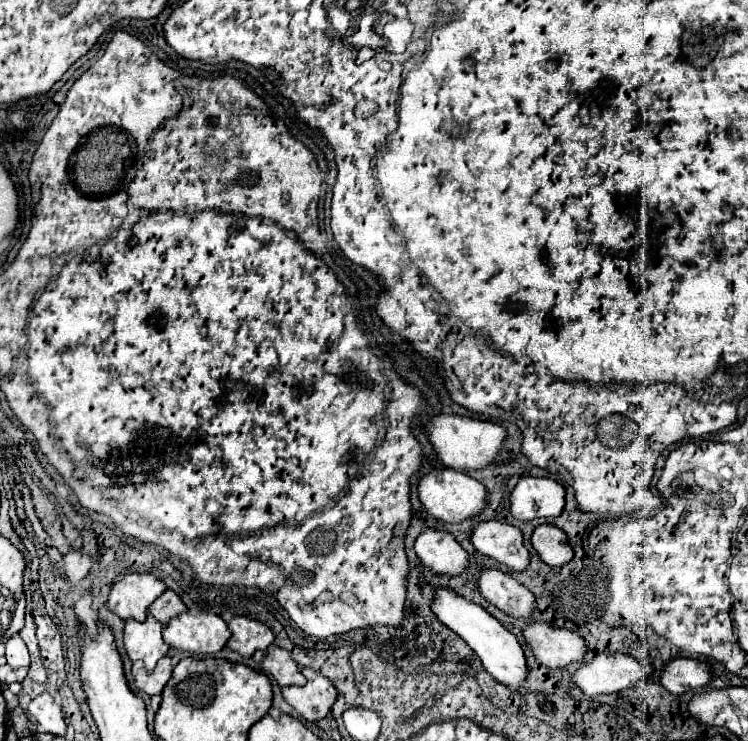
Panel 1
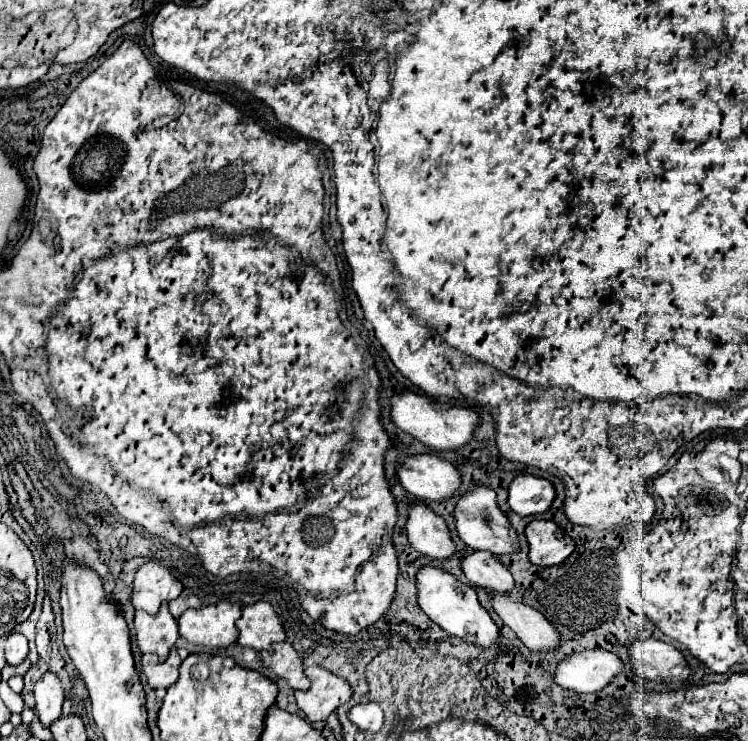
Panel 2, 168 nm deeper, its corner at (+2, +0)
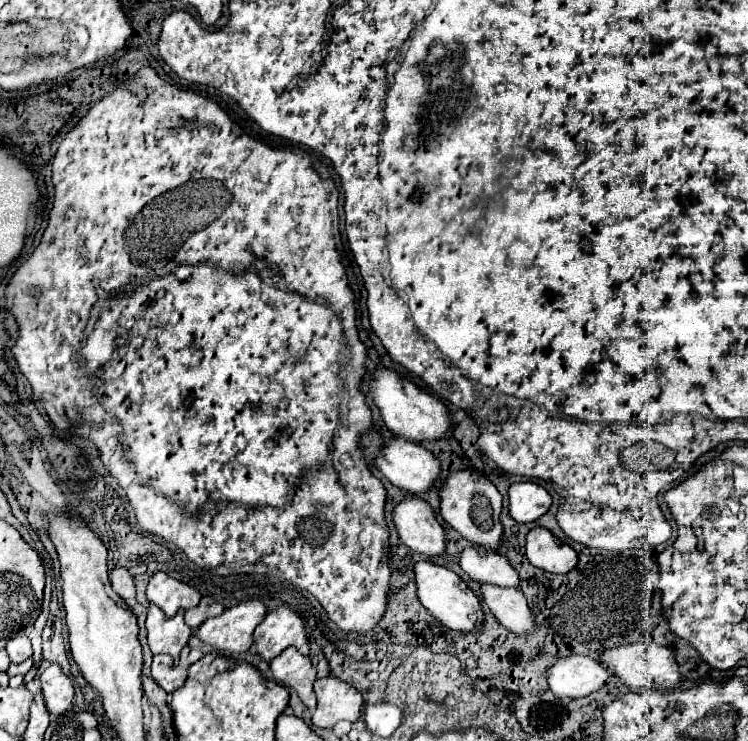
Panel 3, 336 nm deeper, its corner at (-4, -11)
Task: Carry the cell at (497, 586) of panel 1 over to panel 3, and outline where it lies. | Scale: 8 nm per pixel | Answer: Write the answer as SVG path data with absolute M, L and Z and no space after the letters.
M467 547L459 559L461 569L477 583L519 589L519 573L511 567L505 555L483 547Z

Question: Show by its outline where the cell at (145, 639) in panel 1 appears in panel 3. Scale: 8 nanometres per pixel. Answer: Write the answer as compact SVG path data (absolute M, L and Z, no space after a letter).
M149 605L145 625L149 633L151 653L169 653L173 655L173 659L179 659L179 651L187 645L191 637L191 629L183 621L183 609L179 609L175 617L167 619L159 607Z

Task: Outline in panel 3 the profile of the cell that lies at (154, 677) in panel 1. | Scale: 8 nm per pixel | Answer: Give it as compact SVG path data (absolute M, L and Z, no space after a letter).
M185 647L181 651L179 663L175 665L171 655L155 655L153 657L153 665L151 665L151 677L157 681L157 685L161 689L165 689L167 693L173 693L175 689L183 687L185 679L187 679L187 669L189 669L189 661L187 661L189 649Z

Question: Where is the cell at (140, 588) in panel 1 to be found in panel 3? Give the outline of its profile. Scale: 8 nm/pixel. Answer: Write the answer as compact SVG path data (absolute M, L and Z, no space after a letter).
M155 573L149 579L145 593L149 603L157 605L169 617L173 617L179 609L195 607L195 603L199 603L201 599L201 595L193 587L189 587L187 583L181 583L179 579L169 577L167 573Z

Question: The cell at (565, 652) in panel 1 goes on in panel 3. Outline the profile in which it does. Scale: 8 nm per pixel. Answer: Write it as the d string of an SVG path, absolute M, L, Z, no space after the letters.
M481 585L485 605L497 617L497 621L515 635L527 635L537 629L535 617L519 589Z

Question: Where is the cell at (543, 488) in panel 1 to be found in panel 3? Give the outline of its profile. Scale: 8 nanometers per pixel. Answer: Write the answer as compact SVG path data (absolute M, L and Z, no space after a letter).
M521 481L509 487L509 515L517 523L537 521L549 511L551 501L551 495L533 481Z

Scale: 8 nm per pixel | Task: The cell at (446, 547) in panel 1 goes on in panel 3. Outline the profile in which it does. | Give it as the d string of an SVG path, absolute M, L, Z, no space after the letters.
M409 497L393 511L393 521L401 541L415 553L437 557L445 553L445 531L427 501Z

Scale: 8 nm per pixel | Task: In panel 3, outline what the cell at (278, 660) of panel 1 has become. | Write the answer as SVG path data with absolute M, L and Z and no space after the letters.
M287 647L279 657L271 661L271 673L279 683L293 687L309 709L315 709L317 705L313 693L315 667L311 665L309 657L301 655L295 647Z

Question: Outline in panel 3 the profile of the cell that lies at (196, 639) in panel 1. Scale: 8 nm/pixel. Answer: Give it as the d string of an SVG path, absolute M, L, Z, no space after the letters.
M257 599L225 609L219 617L203 621L197 637L215 647L221 655L245 653L253 643L253 631L265 617L265 605Z

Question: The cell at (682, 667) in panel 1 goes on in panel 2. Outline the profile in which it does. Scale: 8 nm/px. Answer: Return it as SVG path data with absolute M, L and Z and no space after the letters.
M655 638L633 640L629 644L629 658L633 672L647 680L685 682L691 672L685 656L675 646Z

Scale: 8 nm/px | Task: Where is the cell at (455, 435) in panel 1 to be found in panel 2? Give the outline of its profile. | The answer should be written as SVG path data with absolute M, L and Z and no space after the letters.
M409 390L395 392L391 396L391 420L397 428L411 434L413 438L417 438L419 442L423 442L425 446L429 446L435 452L457 450L457 448L465 446L471 440L475 428L479 426L479 416L469 406L433 402L431 398L409 392Z

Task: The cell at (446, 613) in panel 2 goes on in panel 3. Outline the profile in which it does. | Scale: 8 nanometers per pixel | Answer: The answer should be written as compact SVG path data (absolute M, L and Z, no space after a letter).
M419 561L415 563L415 579L417 579L417 595L423 603L423 607L437 619L441 621L447 629L451 631L461 631L461 633L475 633L483 629L483 607L477 595L461 581L457 573L451 569L445 569L441 565L429 563L429 561Z

